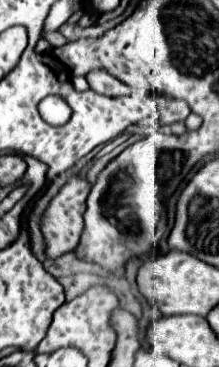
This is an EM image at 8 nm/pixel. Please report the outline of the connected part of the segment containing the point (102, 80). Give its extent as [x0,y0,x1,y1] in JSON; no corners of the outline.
[86,70,130,98]

